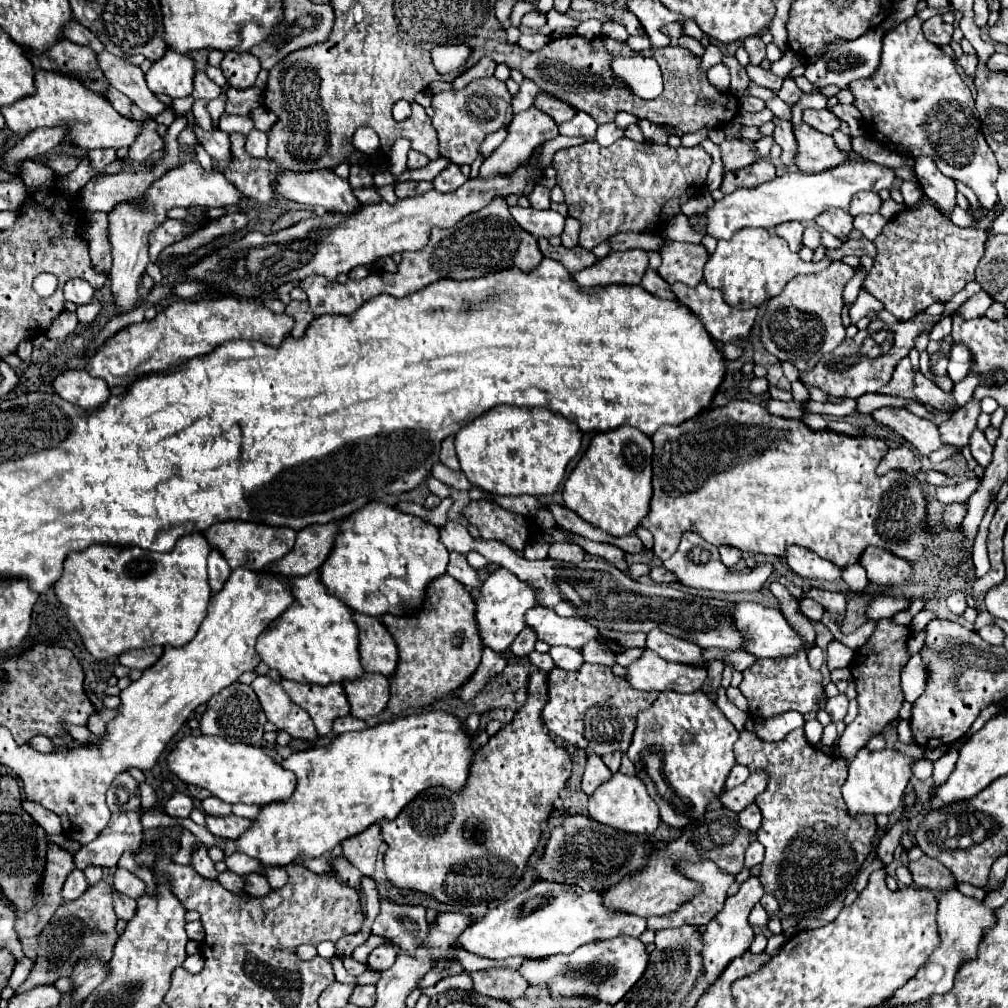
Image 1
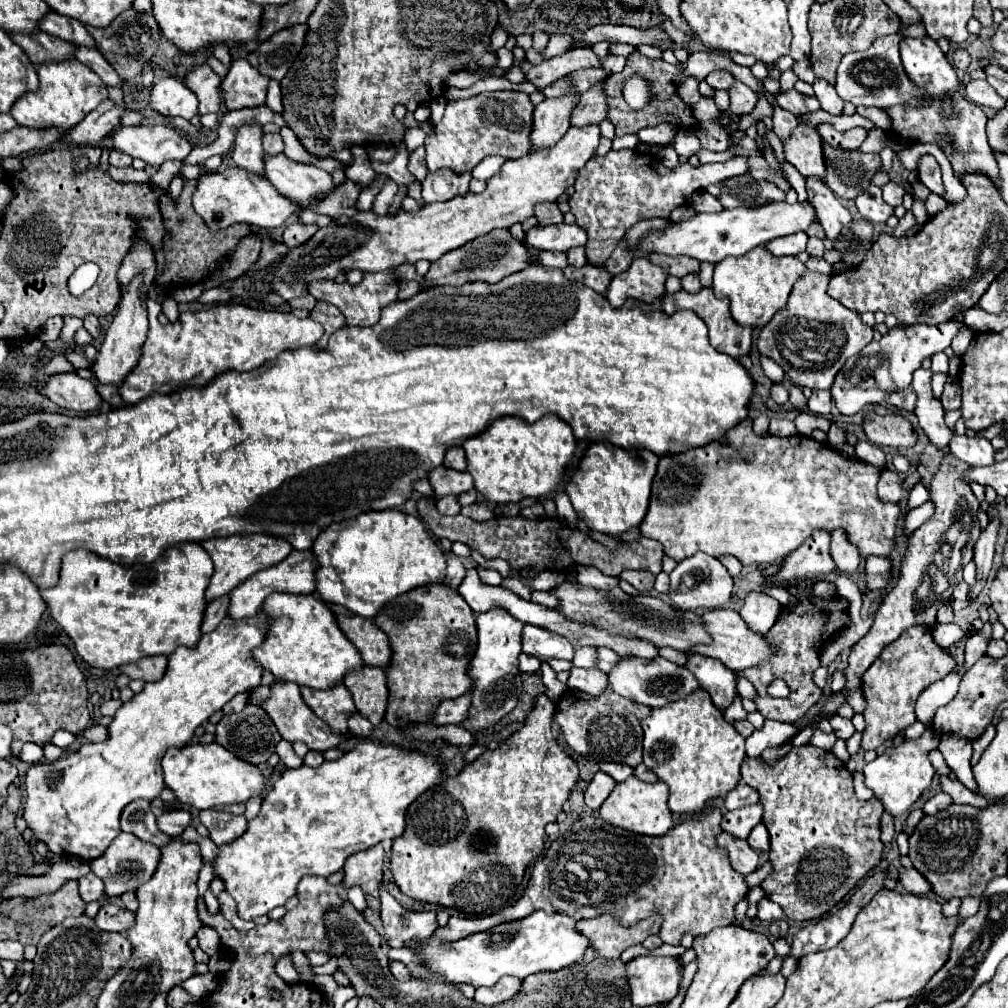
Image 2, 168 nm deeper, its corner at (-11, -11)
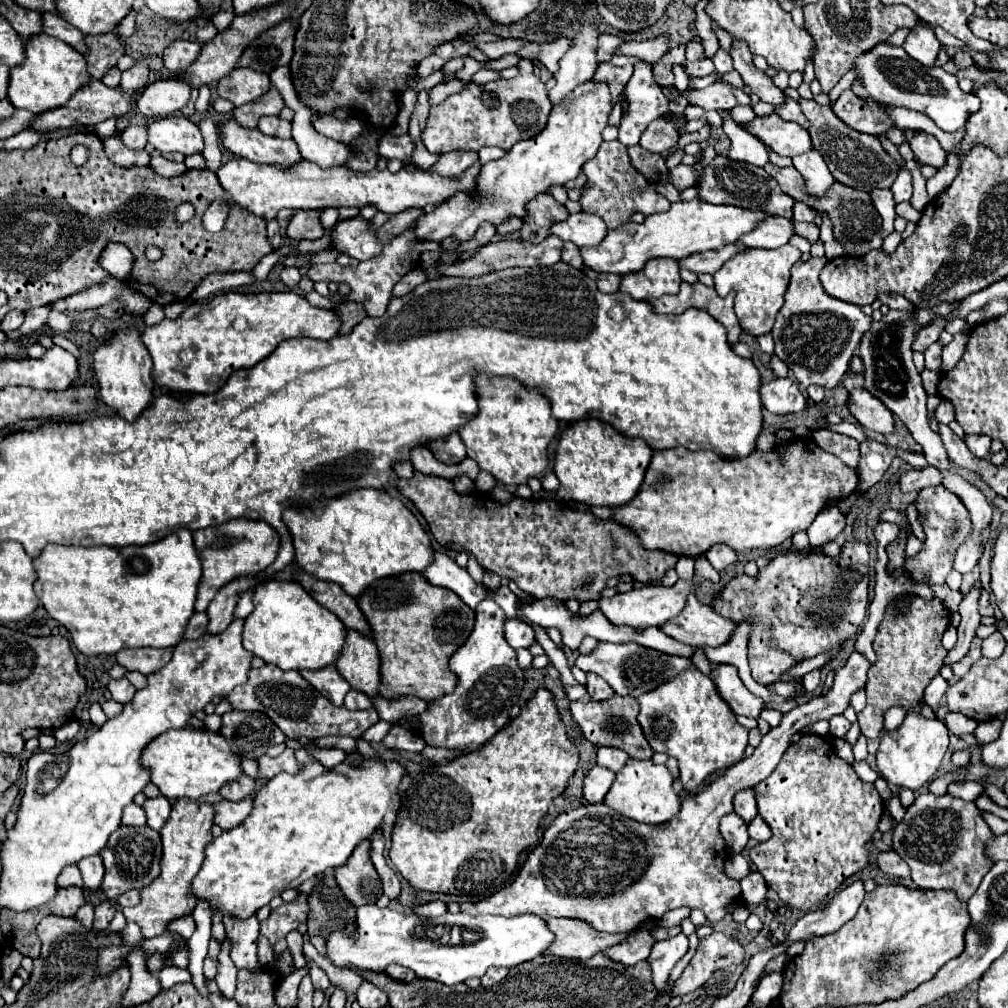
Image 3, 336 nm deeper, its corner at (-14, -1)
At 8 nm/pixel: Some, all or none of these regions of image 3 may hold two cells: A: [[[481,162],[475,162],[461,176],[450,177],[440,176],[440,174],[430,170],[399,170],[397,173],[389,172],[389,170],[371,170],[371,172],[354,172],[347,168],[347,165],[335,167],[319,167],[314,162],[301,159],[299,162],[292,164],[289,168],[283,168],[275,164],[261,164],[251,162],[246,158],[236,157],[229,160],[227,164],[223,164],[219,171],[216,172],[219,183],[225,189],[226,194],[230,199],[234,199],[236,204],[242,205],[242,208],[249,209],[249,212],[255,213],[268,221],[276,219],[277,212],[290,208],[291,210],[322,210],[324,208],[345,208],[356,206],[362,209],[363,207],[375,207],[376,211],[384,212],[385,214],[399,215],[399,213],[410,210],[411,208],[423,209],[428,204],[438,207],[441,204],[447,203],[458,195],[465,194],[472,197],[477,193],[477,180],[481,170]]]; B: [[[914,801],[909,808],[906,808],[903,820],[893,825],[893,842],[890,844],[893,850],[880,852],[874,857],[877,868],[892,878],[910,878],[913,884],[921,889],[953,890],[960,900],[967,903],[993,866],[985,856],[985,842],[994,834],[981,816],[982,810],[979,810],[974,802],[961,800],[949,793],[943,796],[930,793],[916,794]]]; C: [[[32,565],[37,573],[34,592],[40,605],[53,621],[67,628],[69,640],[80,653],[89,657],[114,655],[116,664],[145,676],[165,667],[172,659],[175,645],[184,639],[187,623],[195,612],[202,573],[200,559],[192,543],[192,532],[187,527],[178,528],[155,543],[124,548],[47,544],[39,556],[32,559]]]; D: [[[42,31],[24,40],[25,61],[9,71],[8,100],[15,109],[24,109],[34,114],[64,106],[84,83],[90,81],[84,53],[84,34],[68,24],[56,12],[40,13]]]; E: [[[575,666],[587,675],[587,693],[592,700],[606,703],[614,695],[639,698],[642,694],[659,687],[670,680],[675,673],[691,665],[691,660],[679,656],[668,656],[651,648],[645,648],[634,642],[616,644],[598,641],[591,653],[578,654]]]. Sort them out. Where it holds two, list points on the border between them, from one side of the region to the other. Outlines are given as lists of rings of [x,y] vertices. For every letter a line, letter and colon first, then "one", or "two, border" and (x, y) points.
A: one
B: two, border (893, 849), (906, 864), (910, 877)
C: two, border (173, 649), (171, 647), (145, 646), (124, 648), (113, 654)
D: two, border (41, 31), (65, 41), (83, 54)
E: two, border (587, 673), (591, 672), (598, 675), (616, 694)

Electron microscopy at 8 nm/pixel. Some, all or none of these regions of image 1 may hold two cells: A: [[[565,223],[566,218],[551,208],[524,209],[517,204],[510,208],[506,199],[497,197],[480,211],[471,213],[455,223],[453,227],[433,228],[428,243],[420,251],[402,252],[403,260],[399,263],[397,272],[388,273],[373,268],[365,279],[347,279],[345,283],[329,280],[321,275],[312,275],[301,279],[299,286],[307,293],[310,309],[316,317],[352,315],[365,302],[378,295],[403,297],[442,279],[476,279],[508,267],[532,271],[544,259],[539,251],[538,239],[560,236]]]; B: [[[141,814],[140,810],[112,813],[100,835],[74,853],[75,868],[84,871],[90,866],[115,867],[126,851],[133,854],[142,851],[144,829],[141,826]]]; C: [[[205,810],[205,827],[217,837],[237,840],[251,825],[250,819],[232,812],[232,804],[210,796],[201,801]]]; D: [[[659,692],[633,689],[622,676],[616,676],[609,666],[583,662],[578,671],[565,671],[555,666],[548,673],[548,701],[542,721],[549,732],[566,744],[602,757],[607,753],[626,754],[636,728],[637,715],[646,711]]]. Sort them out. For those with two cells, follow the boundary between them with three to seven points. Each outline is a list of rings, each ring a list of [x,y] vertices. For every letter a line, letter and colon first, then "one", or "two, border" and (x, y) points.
A: two, border (510, 208), (508, 210), (510, 217), (518, 226), (526, 230), (537, 240)
B: one
C: two, border (232, 812), (224, 815), (205, 814)
D: one

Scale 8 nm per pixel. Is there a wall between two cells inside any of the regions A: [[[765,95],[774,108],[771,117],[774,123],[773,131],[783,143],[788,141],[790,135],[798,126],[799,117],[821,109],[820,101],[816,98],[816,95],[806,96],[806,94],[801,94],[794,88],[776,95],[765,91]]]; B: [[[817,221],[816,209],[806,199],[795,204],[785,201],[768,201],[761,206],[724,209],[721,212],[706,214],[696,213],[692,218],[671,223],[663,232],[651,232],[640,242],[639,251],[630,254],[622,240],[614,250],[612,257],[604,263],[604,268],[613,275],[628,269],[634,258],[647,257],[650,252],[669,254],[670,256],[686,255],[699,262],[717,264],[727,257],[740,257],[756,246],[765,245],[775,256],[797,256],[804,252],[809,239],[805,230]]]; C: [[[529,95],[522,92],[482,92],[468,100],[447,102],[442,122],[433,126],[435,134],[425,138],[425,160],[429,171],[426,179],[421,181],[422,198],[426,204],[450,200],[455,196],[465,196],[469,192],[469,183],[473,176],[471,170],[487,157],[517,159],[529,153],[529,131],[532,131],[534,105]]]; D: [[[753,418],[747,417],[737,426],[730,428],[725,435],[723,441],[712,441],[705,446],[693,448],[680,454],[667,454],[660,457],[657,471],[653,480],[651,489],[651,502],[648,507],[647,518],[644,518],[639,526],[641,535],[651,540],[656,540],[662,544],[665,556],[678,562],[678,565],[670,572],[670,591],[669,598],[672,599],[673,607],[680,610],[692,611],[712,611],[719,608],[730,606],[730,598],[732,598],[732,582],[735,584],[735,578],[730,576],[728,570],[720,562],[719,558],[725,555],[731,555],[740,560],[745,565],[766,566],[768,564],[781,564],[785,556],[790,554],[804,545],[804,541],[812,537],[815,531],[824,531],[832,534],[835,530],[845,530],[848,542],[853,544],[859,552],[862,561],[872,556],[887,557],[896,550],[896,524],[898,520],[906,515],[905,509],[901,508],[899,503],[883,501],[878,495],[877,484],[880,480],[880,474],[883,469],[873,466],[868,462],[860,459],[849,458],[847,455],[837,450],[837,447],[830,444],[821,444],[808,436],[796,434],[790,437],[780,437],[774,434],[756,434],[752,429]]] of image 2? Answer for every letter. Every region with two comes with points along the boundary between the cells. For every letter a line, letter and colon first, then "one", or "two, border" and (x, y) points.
A: two, border (773, 95), (772, 98), (778, 105), (791, 111), (798, 117)
B: two, border (804, 232), (800, 231), (775, 237), (765, 245)
C: two, border (429, 173), (440, 168), (452, 169), (457, 173), (470, 173)
D: two, border (718, 559), (703, 551), (696, 551), (684, 557), (678, 563)

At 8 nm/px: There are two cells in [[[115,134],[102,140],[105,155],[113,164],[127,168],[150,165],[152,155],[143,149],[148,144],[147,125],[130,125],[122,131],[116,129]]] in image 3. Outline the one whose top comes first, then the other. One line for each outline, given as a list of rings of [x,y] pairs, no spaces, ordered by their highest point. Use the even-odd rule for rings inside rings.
[[[130,125],[118,134],[120,139],[125,143],[125,146],[131,150],[144,150],[148,144],[148,129],[147,125]]]
[[[115,130],[115,136],[102,140],[105,155],[110,158],[113,164],[130,168],[131,166],[149,166],[152,155],[146,150],[131,150],[120,139],[118,134],[121,131]]]

